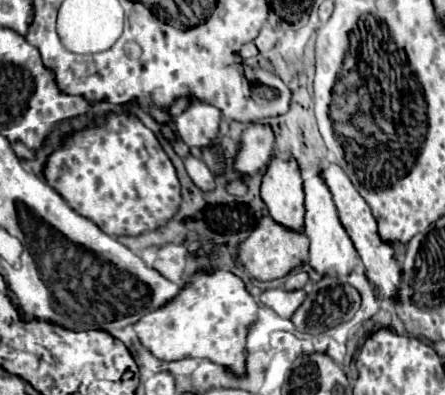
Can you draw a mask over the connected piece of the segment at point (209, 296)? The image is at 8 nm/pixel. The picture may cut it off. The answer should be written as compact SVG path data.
M225 270L197 272L189 284L163 308L145 314L135 332L141 344L159 360L209 358L215 364L227 366L235 374L245 372L245 338L257 318L257 302L245 290L241 278Z

